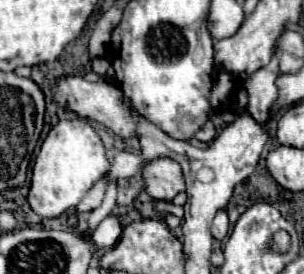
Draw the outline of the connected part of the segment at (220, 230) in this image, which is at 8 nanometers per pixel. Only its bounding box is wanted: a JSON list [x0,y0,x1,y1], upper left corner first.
[211,209,229,241]

